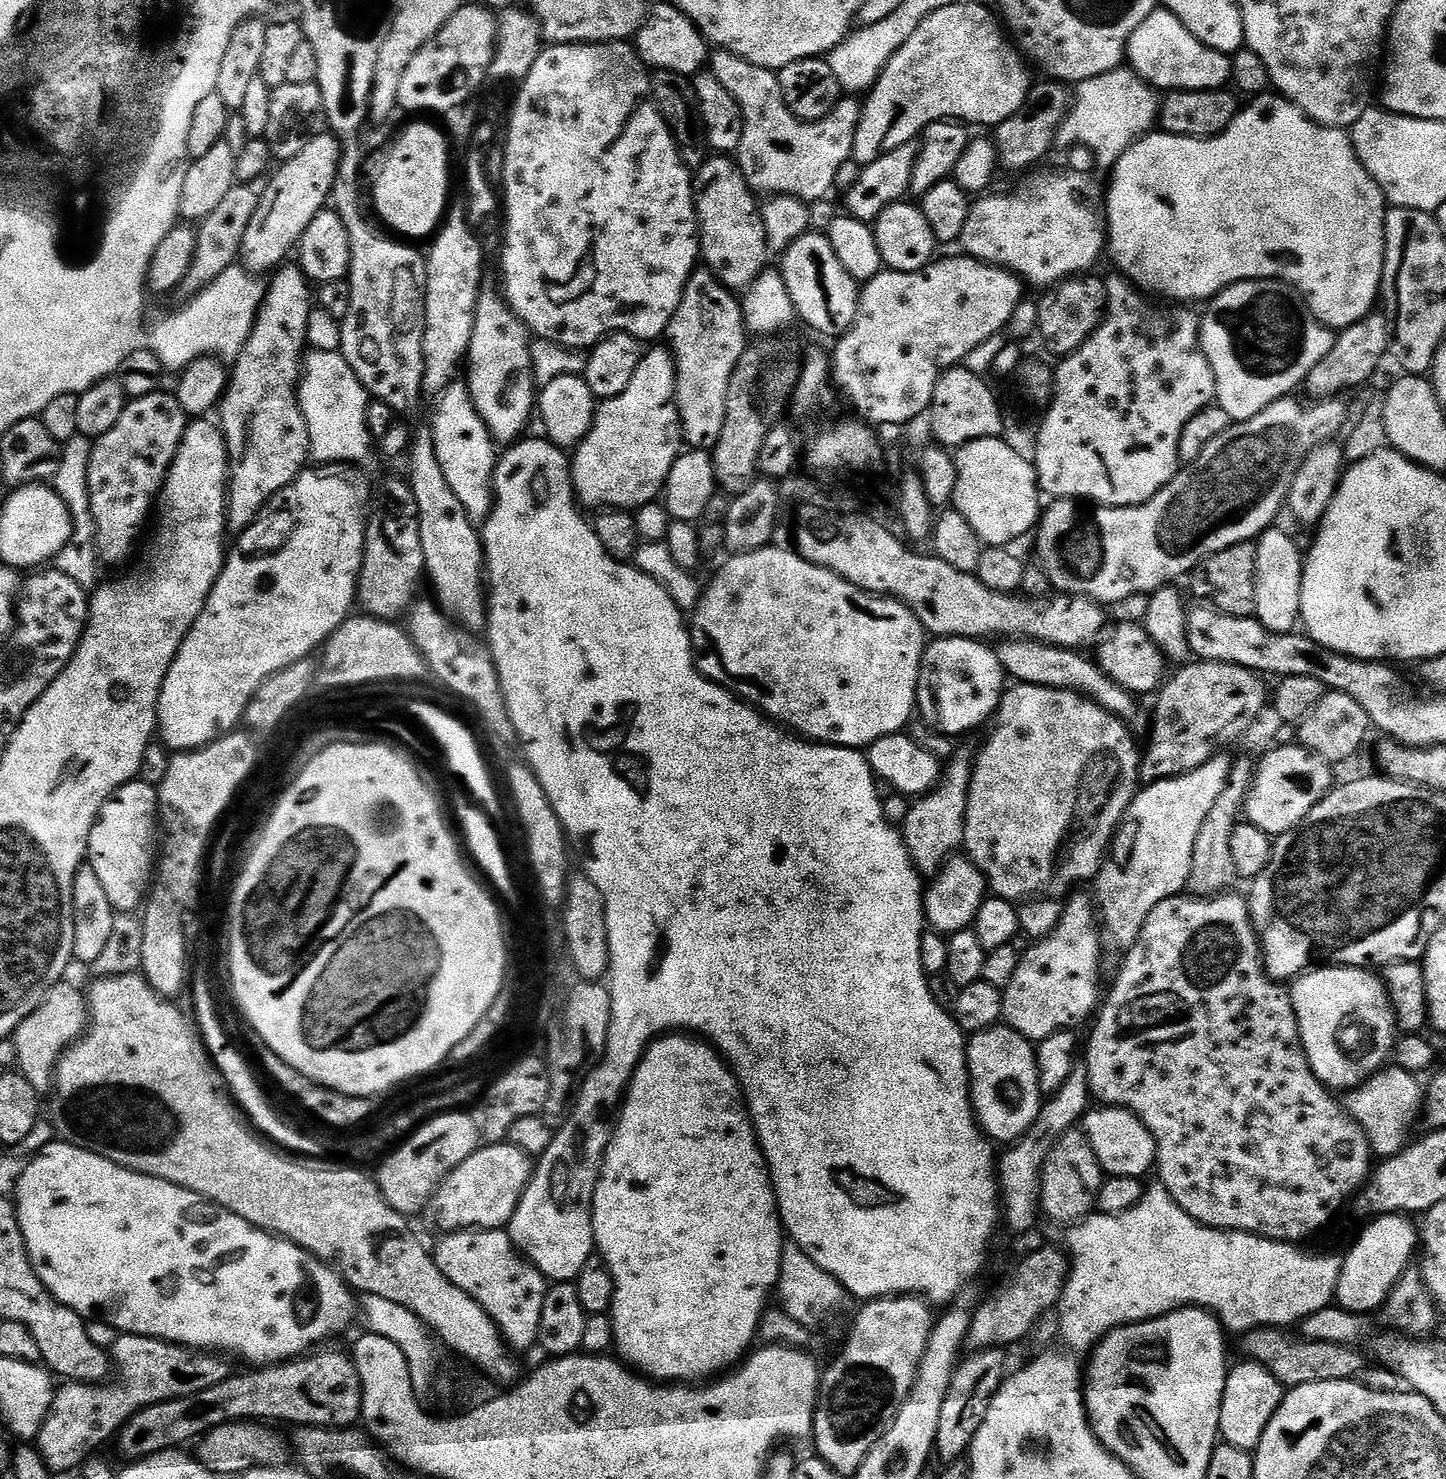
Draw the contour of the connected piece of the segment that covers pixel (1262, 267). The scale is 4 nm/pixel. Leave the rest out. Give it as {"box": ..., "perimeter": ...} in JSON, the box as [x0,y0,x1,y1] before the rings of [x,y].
{"box":[1106,94,1386,330],"perimeter":[[[1265,94],[1249,99],[1236,116],[1216,136],[1190,138],[1172,136],[1159,130],[1135,140],[1116,160],[1110,169],[1112,181],[1106,188],[1106,252],[1116,263],[1115,271],[1127,278],[1133,286],[1145,294],[1155,294],[1168,302],[1179,302],[1184,306],[1195,305],[1195,300],[1207,302],[1221,290],[1243,280],[1279,280],[1302,297],[1304,307],[1320,324],[1333,330],[1354,326],[1377,307],[1378,297],[1384,282],[1384,217],[1386,201],[1380,184],[1362,166],[1352,145],[1352,137],[1343,128],[1328,128],[1297,108],[1279,94]]]}

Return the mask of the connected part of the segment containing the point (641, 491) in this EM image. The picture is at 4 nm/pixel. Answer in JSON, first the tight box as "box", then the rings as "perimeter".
{"box":[570,346,682,510],"perimeter":[[[652,346],[644,353],[644,357],[638,362],[638,370],[634,370],[634,378],[630,378],[630,386],[622,394],[603,401],[597,407],[596,415],[593,418],[592,427],[589,429],[583,441],[575,449],[576,457],[573,455],[570,460],[572,469],[572,487],[575,491],[577,501],[585,509],[596,508],[595,510],[635,510],[644,504],[651,504],[663,493],[664,485],[667,482],[667,475],[671,467],[682,453],[682,433],[680,431],[680,415],[676,409],[676,362],[672,358],[671,351],[667,347]]]}

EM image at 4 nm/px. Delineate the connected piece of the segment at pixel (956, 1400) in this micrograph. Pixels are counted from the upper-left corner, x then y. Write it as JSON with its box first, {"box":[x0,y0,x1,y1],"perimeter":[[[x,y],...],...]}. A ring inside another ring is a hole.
{"box":[934,1348,1006,1462],"perimeter":[[[988,1348],[985,1352],[965,1355],[956,1365],[950,1390],[946,1390],[946,1402],[942,1402],[942,1415],[938,1421],[938,1438],[934,1449],[935,1455],[941,1456],[944,1462],[960,1462],[969,1455],[978,1434],[978,1426],[982,1426],[994,1394],[1006,1379],[1004,1355],[999,1348]]]}

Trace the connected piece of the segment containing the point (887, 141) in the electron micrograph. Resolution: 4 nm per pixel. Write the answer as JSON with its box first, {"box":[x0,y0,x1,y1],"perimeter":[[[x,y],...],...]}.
{"box":[852,2,1034,166],"perimeter":[[[954,2],[950,6],[946,6],[942,10],[930,14],[924,19],[922,26],[918,26],[918,30],[914,30],[914,34],[910,34],[910,38],[898,50],[898,54],[894,54],[894,58],[890,58],[886,70],[880,75],[878,82],[872,87],[871,92],[867,93],[866,99],[862,104],[860,121],[856,127],[856,133],[854,134],[852,160],[861,166],[874,162],[878,158],[882,158],[882,154],[890,154],[890,150],[898,150],[898,146],[913,143],[913,141],[923,133],[925,128],[930,127],[931,124],[939,120],[963,122],[968,126],[973,126],[972,124],[982,124],[989,126],[989,128],[996,127],[996,125],[1016,113],[1029,96],[1029,90],[1032,88],[1034,80],[1033,77],[1030,78],[1030,72],[1027,67],[1029,68],[1029,65],[1025,57],[1021,55],[1019,49],[1007,38],[997,15],[993,11],[991,13],[986,7],[980,4],[960,4],[960,2]]]}

